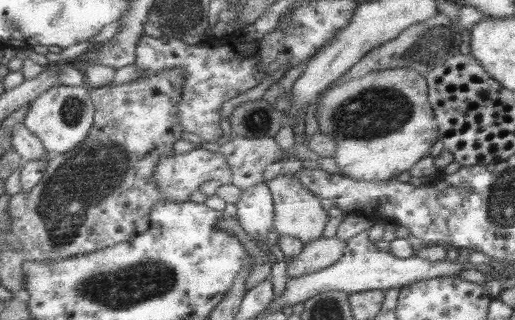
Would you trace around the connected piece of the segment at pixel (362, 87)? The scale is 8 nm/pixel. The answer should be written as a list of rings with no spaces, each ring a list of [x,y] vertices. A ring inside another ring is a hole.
[[[384,68],[383,70],[372,71],[364,75],[364,77],[352,78],[348,82],[344,82],[344,84],[338,84],[332,90],[328,90],[328,94],[321,96],[318,103],[318,110],[320,111],[320,117],[318,117],[320,131],[322,133],[328,133],[328,135],[332,135],[332,137],[338,139],[338,143],[340,144],[338,144],[338,155],[335,157],[338,159],[338,165],[342,167],[343,175],[356,179],[357,181],[390,182],[392,181],[392,177],[408,172],[410,167],[416,165],[422,157],[430,155],[432,145],[439,140],[439,125],[438,121],[436,121],[432,103],[429,100],[429,87],[426,78],[421,72],[417,72],[412,68]]]

